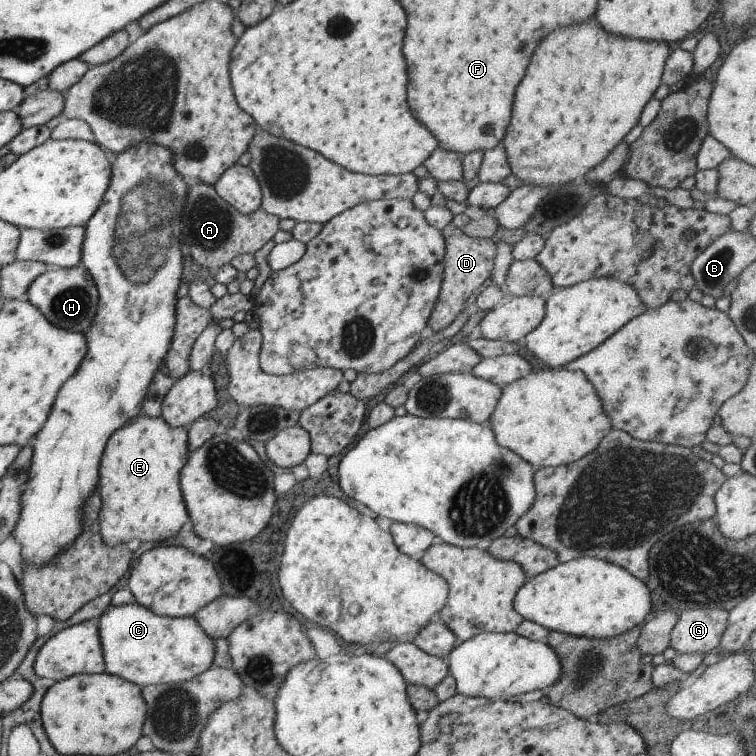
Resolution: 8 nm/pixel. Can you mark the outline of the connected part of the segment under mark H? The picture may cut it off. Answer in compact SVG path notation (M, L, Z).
M81 264L75 267L48 267L26 288L28 301L55 326L65 330L85 332L95 316L97 289L93 279Z

